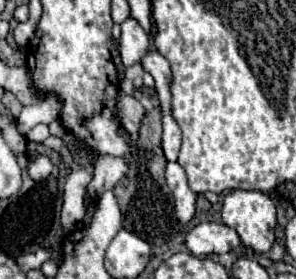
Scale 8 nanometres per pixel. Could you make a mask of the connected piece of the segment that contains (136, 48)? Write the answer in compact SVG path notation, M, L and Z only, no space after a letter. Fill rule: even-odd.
M126 18L120 26L122 26L120 56L122 56L124 68L130 68L132 64L140 62L140 58L146 54L150 46L150 38L134 18Z

